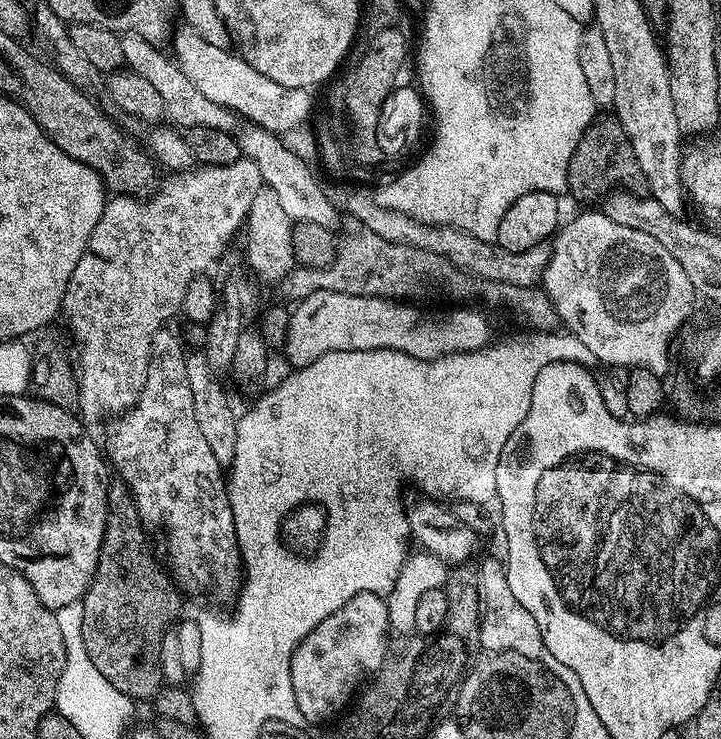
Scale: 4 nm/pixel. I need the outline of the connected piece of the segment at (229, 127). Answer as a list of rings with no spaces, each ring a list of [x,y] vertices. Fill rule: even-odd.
[[[134,31],[125,32],[120,36],[120,49],[124,55],[124,64],[131,71],[142,74],[142,78],[146,78],[154,85],[154,90],[158,90],[162,98],[165,117],[181,130],[194,126],[210,126],[210,130],[235,133],[238,128],[236,113],[226,106],[218,106],[218,102],[210,102],[210,98],[206,98],[206,94],[201,94],[198,86],[194,86],[194,82],[190,82],[190,78],[182,74],[178,65],[167,55],[164,57],[156,48],[159,47],[153,41],[142,38]]]

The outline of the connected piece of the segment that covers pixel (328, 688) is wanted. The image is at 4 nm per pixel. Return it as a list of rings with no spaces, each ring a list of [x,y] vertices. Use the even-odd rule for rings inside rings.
[[[369,592],[358,594],[346,602],[334,614],[320,619],[318,626],[306,634],[306,638],[294,650],[290,662],[290,682],[294,686],[294,702],[298,706],[302,720],[312,716],[312,720],[320,720],[320,716],[328,716],[344,704],[345,698],[352,689],[359,689],[384,664],[385,656],[389,655],[388,636],[388,605],[385,597],[375,596]]]

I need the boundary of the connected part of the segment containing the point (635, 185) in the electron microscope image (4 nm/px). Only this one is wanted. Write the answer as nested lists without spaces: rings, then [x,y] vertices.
[[[604,114],[593,119],[570,158],[567,191],[572,192],[576,200],[599,201],[613,190],[623,190],[644,198],[648,196],[648,183],[646,174],[642,174],[642,166],[638,166],[638,158],[634,158],[634,146],[630,146],[626,130],[622,130],[619,120]]]

